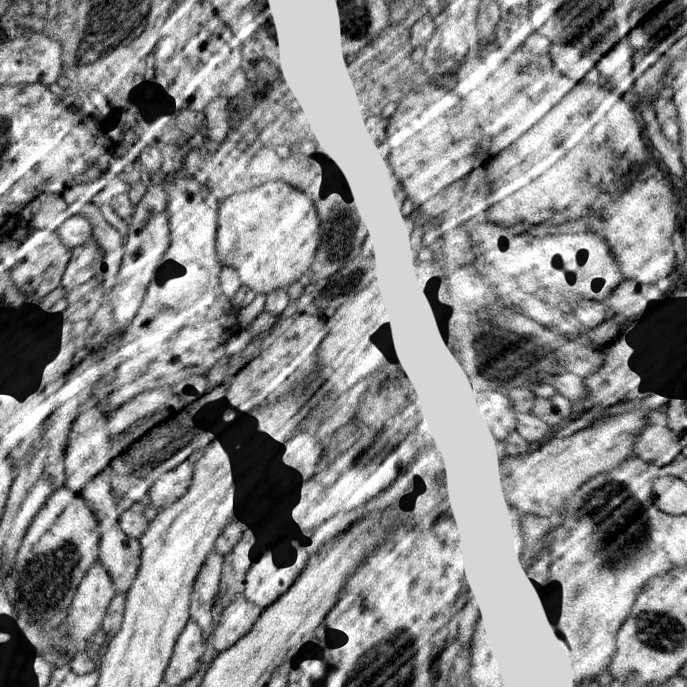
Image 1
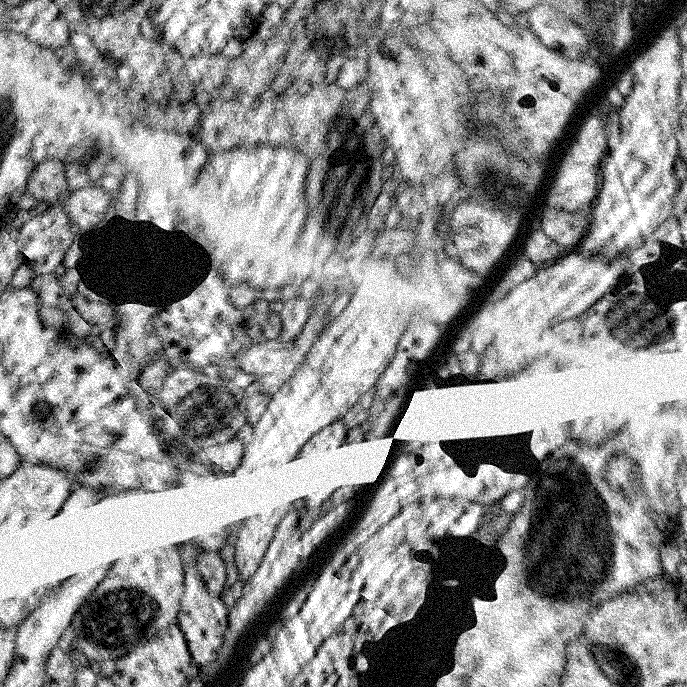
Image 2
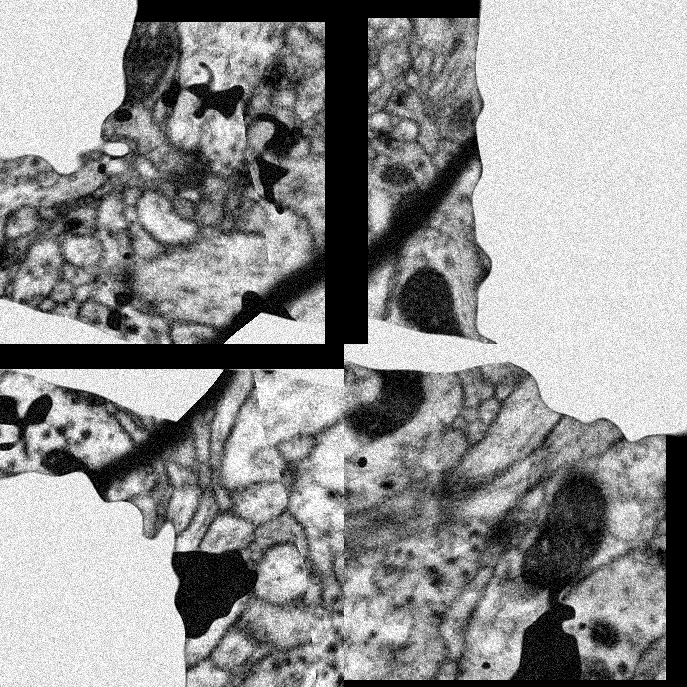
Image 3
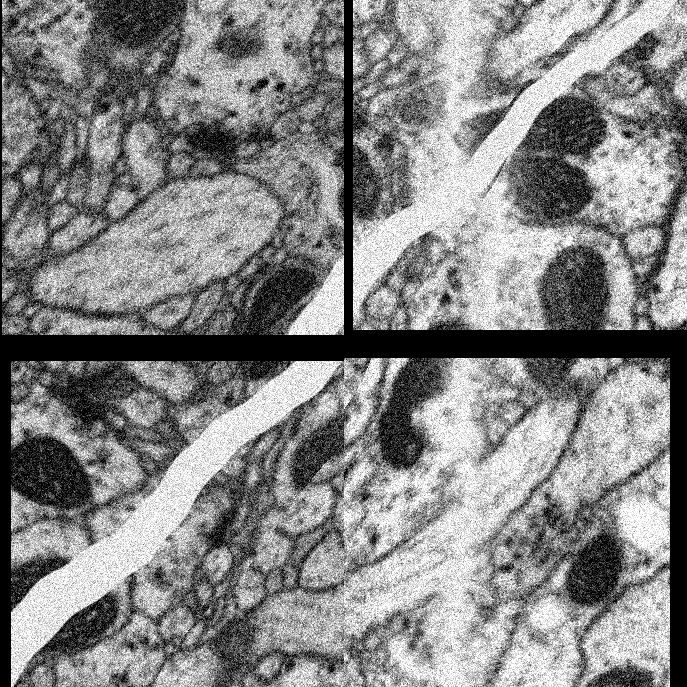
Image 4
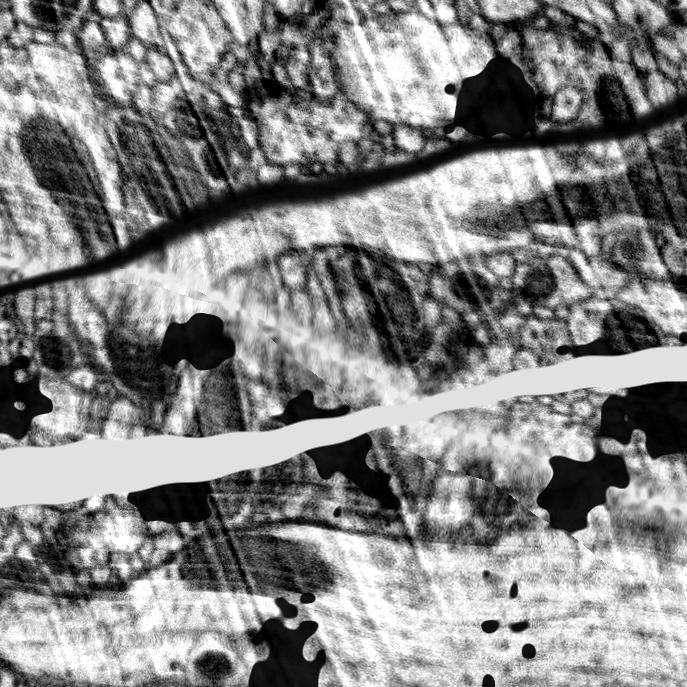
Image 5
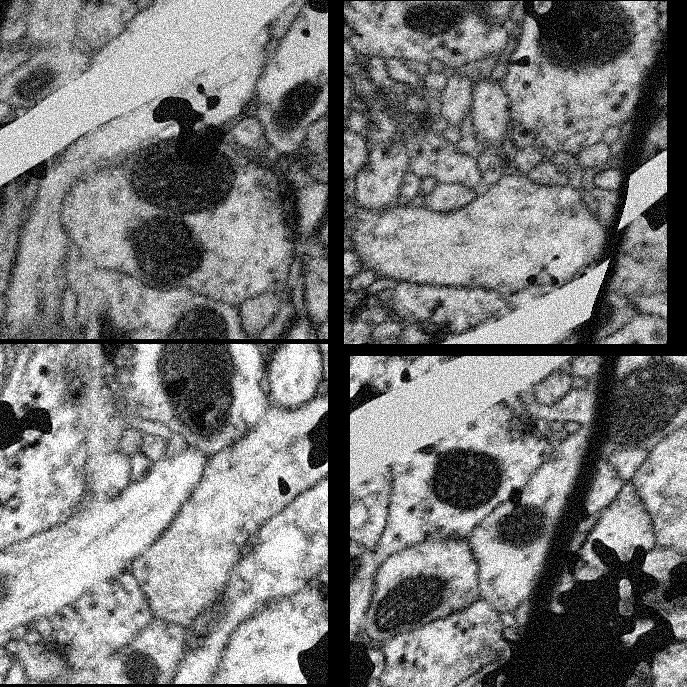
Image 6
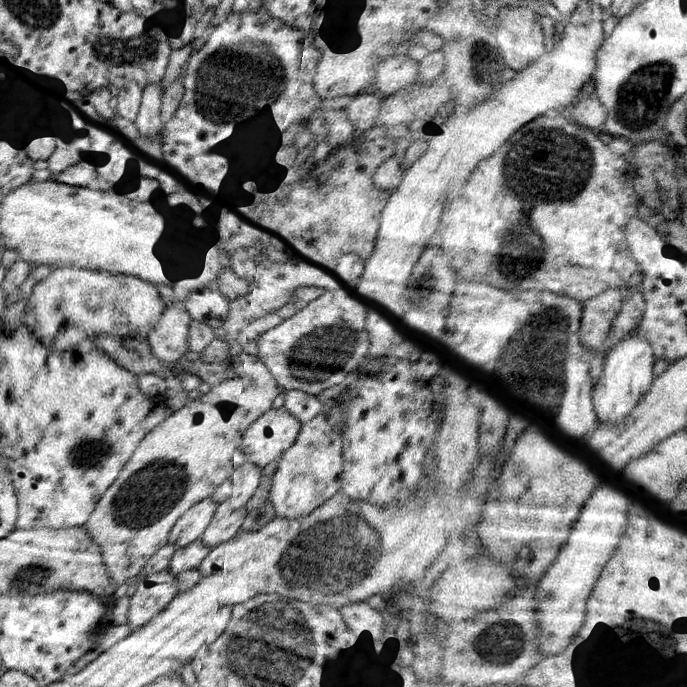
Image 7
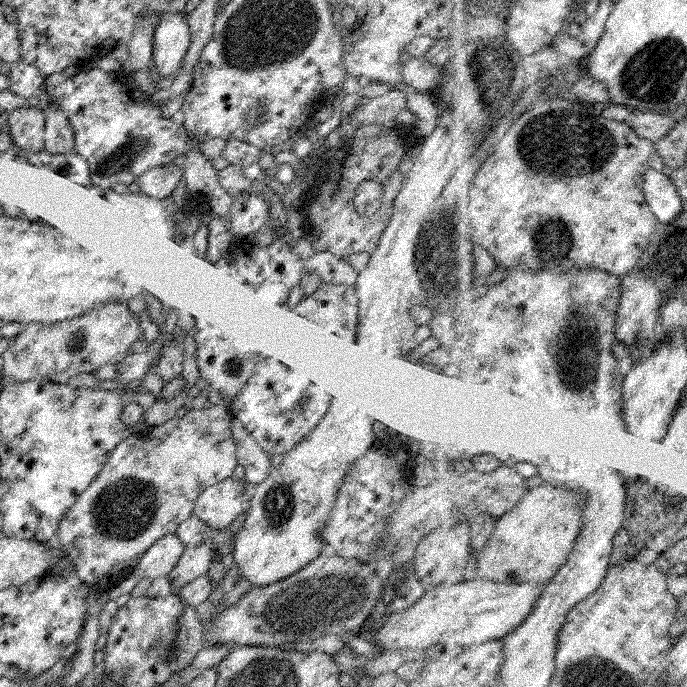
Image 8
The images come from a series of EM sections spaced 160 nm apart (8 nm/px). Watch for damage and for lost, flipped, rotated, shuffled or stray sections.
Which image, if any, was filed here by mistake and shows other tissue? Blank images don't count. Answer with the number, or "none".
5

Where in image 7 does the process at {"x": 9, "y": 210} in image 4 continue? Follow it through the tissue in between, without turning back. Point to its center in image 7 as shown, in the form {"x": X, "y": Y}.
{"x": 40, "y": 144}

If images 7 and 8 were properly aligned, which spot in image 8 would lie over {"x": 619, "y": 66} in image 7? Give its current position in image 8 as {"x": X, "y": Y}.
{"x": 627, "y": 37}

